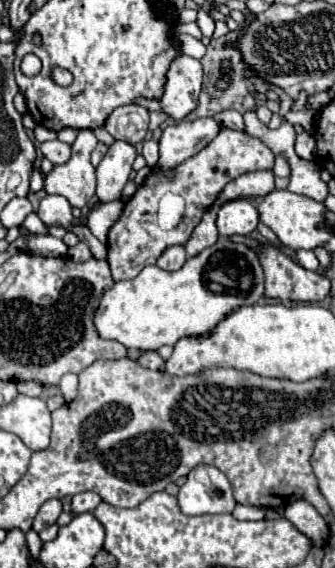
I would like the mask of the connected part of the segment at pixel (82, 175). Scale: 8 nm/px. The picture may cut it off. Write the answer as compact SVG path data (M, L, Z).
M78 131L72 145L72 157L64 165L56 165L44 179L44 191L62 195L74 207L86 207L96 191L96 169L90 163L90 153L98 145L92 131Z

